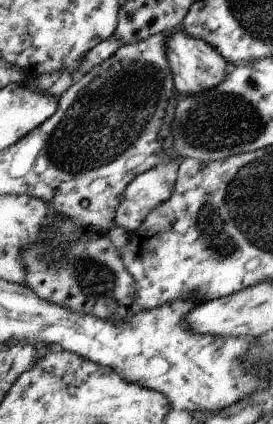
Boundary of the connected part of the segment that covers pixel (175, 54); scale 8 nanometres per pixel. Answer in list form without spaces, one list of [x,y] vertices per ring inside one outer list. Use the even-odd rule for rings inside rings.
[[[170,30],[166,36],[166,59],[174,74],[175,90],[178,95],[194,95],[195,93],[215,88],[228,74],[229,64],[206,42],[191,38],[181,30]]]

